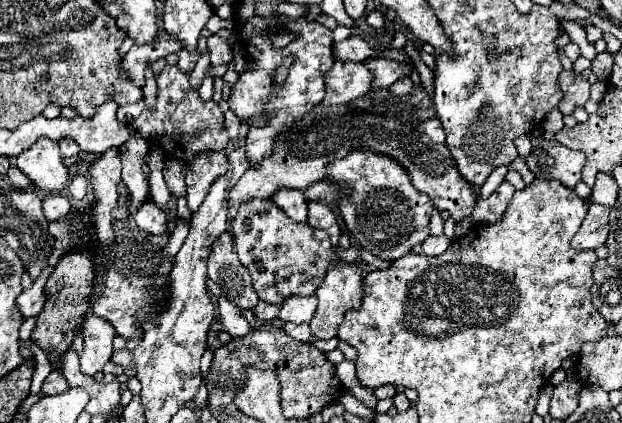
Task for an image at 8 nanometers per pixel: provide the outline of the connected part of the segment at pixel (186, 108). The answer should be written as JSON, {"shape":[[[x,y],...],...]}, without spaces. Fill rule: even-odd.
{"shape":[[[165,65],[161,69],[161,73],[157,75],[157,101],[155,101],[155,105],[151,109],[145,109],[129,127],[133,133],[141,135],[147,143],[159,145],[165,151],[167,159],[183,161],[185,165],[189,165],[201,151],[223,151],[225,141],[229,141],[229,135],[223,127],[223,113],[221,113],[219,105],[215,101],[203,101],[199,97],[199,93],[191,87],[189,73],[181,71],[177,65]]]}

